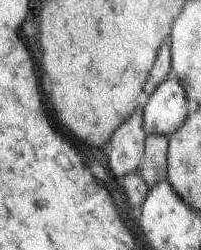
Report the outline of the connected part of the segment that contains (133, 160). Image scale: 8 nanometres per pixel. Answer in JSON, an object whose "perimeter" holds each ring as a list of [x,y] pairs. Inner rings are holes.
{"perimeter":[[[142,106],[137,108],[132,116],[117,128],[108,141],[109,165],[118,180],[126,175],[135,174],[140,169],[146,144],[142,109]]]}

